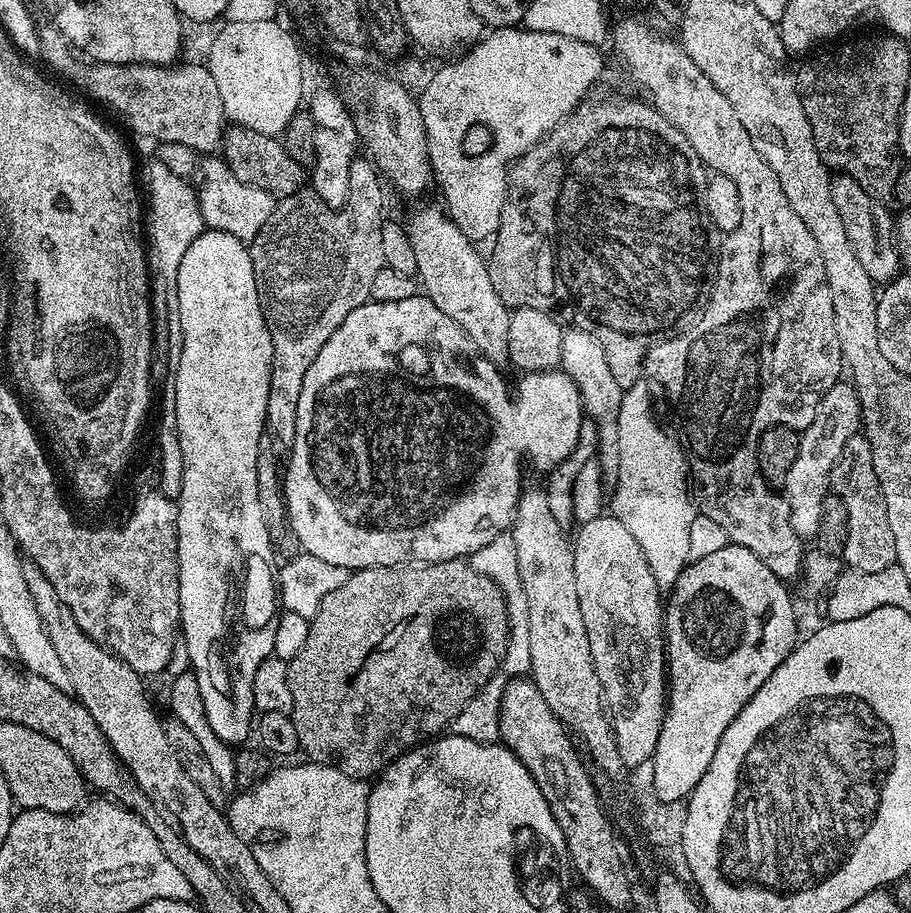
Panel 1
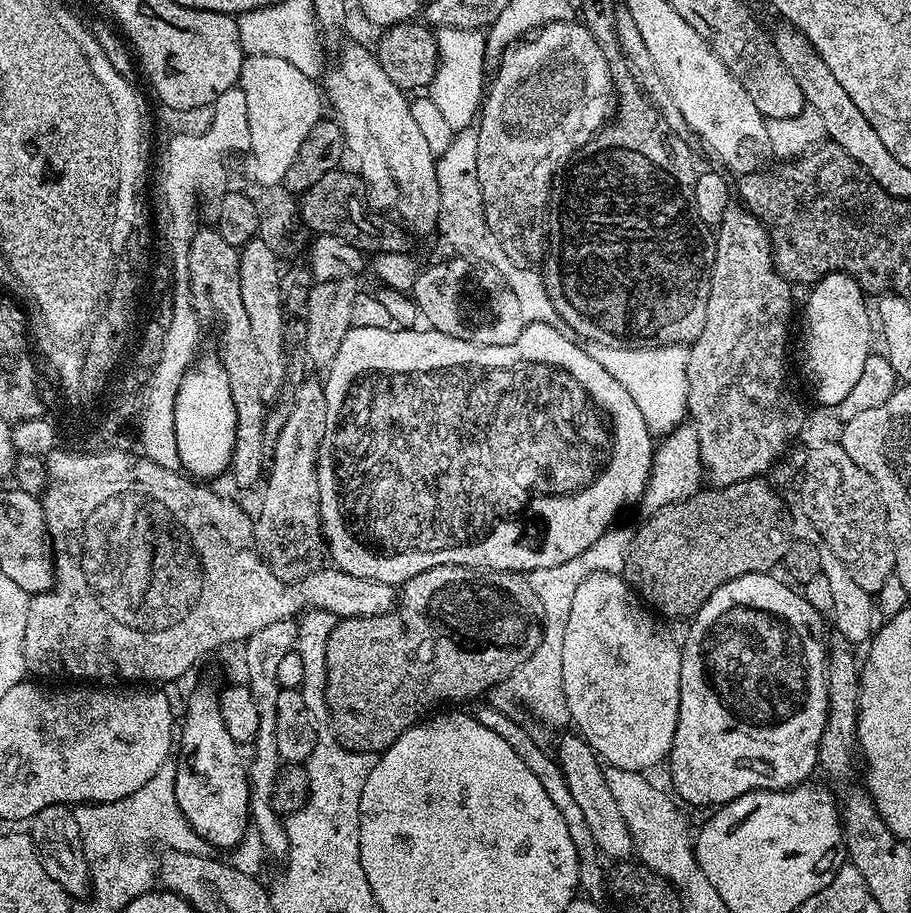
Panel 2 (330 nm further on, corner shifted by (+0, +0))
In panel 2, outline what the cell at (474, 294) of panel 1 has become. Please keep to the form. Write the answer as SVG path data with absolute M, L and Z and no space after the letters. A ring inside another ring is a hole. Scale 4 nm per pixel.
M348 42L340 52L340 61L322 76L322 92L326 104L332 107L331 115L339 124L344 135L344 147L349 157L356 159L355 167L364 181L369 205L377 213L387 214L409 233L424 236L436 228L436 219L440 213L438 198L438 174L436 173L437 153L428 145L428 136L420 129L418 121L408 109L409 97L400 91L386 70L376 61L375 55L363 48L360 42Z

